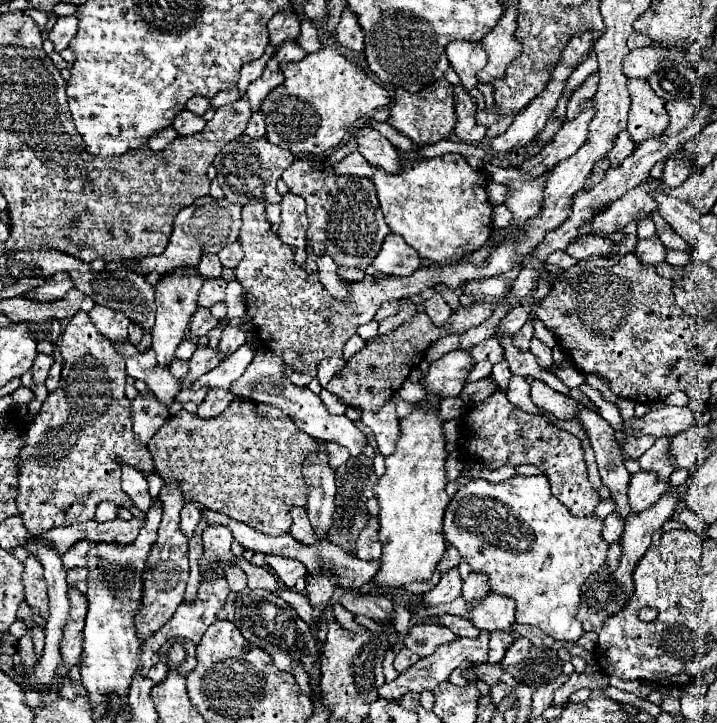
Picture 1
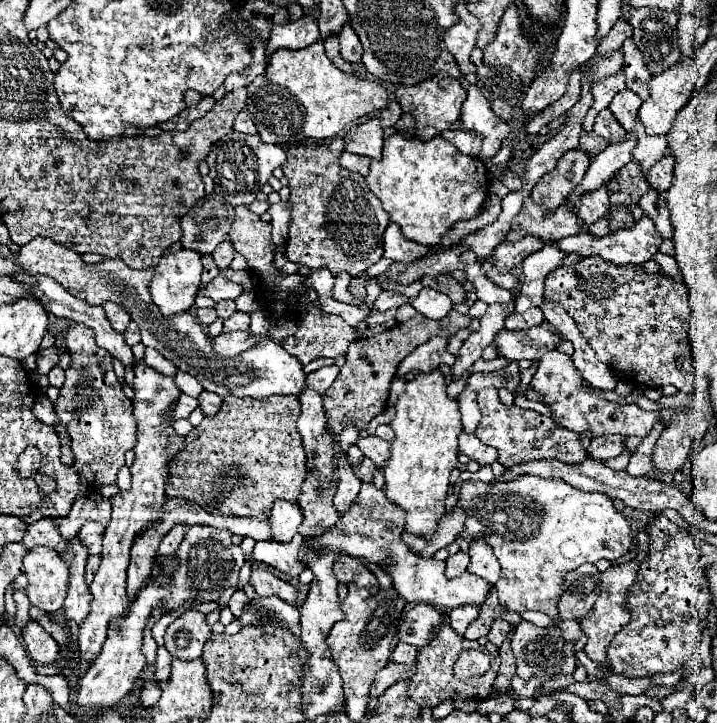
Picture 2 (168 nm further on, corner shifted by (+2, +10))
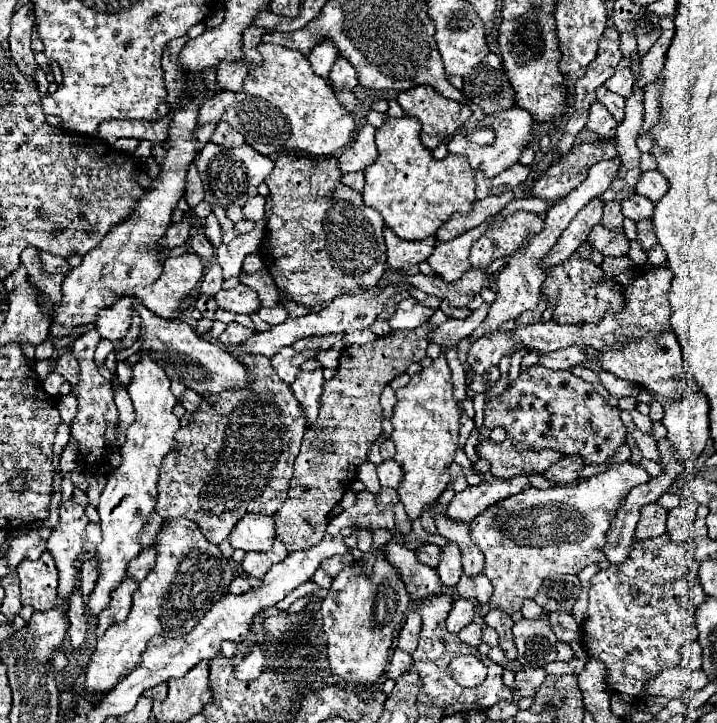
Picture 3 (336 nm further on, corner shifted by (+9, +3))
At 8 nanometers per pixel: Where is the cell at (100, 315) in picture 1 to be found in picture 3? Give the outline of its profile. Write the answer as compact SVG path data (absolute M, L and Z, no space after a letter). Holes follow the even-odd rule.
M121 297L111 307L101 309L95 321L95 329L103 339L119 341L131 325L131 299Z

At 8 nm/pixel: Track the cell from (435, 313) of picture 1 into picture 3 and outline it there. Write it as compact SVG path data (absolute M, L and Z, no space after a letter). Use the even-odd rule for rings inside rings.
M409 297L405 301L401 301L397 305L397 311L395 315L391 317L391 329L397 331L397 329L415 329L423 323L427 323L433 315L433 309L431 307L425 307L423 303L419 303L417 299Z

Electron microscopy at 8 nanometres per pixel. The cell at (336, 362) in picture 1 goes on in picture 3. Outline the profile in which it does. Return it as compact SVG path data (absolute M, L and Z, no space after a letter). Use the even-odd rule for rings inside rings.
M333 349L317 355L317 359L323 363L323 367L329 367L329 369L337 369L337 357L339 357L339 353L333 351Z

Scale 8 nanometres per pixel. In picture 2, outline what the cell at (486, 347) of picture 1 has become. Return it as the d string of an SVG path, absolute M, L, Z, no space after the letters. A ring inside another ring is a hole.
M534 326L528 330L502 330L496 338L498 354L506 360L538 360L542 354L556 350L562 336L546 330L544 326Z

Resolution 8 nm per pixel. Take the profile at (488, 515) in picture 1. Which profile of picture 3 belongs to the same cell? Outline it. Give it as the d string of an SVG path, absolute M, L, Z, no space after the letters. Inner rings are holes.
M629 461L611 465L605 473L585 479L575 487L549 487L549 489L535 489L529 487L517 495L511 495L483 513L479 513L471 521L471 539L485 555L485 575L491 579L495 591L489 599L491 611L499 609L507 615L521 611L523 601L533 599L545 581L545 577L561 575L561 573L579 573L587 565L597 565L605 561L603 547L607 543L607 533L613 527L613 519L619 509L619 501L631 491L631 487L641 485L649 479L649 473L641 465L633 465Z

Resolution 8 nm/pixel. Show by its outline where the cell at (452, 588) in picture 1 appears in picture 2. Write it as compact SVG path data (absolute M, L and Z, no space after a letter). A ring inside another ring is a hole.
M462 550L456 552L454 556L450 556L450 558L446 560L446 576L448 576L448 578L456 578L456 576L464 574L466 568L468 568L468 562L470 562L468 552L462 552Z

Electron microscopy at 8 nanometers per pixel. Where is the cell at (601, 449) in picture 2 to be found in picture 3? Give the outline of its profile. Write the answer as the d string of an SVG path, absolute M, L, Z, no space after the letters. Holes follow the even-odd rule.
M565 455L563 461L555 463L551 469L547 469L543 475L551 481L573 481L583 469L583 457L579 455Z

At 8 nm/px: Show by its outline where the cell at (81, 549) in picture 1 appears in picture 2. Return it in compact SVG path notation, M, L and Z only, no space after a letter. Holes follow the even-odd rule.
M86 522L76 538L88 548L90 555L98 555L102 550L102 537L104 532L105 526L99 522Z

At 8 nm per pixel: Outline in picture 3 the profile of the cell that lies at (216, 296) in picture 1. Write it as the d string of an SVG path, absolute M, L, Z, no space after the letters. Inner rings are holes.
M239 283L235 289L229 289L229 291L221 289L213 299L217 301L217 307L221 307L225 311L247 313L247 315L259 311L257 293L251 287L243 285L243 283Z

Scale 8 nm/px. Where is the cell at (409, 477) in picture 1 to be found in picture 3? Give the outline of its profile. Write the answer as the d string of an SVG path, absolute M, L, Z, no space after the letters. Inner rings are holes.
M443 351L429 367L425 367L419 375L413 375L405 387L397 389L397 403L391 423L393 433L389 439L397 449L393 459L403 467L403 481L397 487L397 495L405 505L409 521L417 521L421 517L421 511L427 505L433 505L451 481L449 465L453 463L457 449L459 405L453 397L451 371Z

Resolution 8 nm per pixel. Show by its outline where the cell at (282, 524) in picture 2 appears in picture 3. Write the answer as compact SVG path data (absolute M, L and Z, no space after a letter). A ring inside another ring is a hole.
M247 513L233 529L229 541L243 551L269 551L275 541L275 519L271 515Z

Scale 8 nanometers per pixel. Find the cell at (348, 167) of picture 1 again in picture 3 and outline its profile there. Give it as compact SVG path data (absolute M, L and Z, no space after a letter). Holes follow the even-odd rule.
M355 171L355 173L345 173L345 175L341 177L341 181L343 181L345 185L361 191L361 189L363 189L363 183L365 183L365 177L363 177L363 171Z

